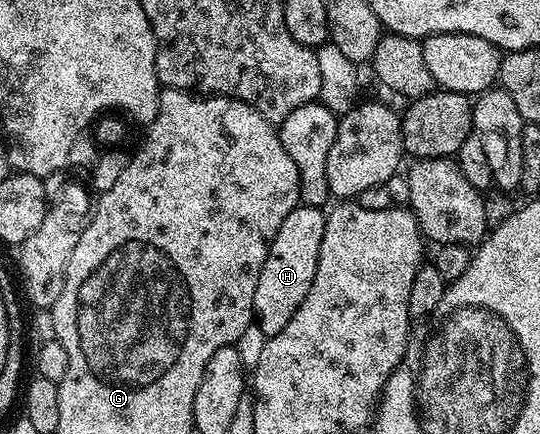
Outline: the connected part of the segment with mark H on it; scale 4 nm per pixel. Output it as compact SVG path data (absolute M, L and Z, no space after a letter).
M296 206L290 216L282 220L282 228L278 228L278 236L274 236L270 244L254 288L254 322L262 328L265 338L273 338L282 332L282 328L286 328L286 324L290 324L302 300L306 300L306 292L310 292L314 272L318 268L318 248L322 248L325 217L321 207Z

